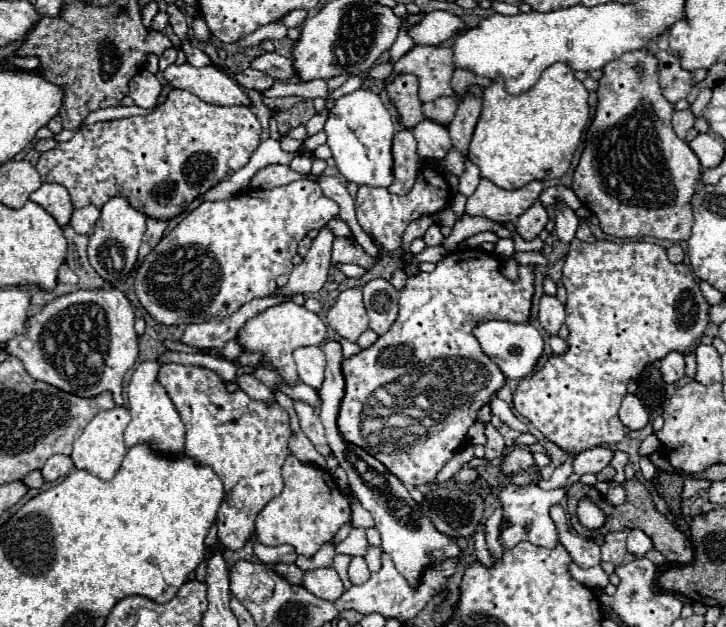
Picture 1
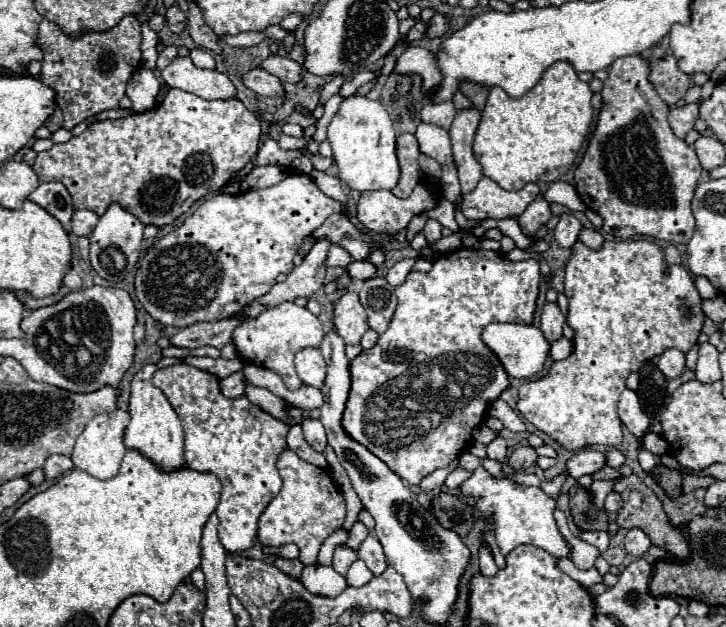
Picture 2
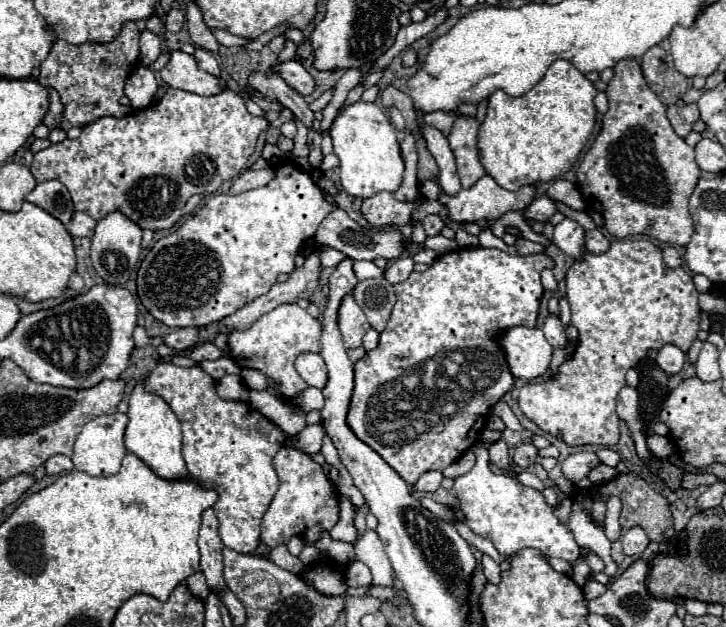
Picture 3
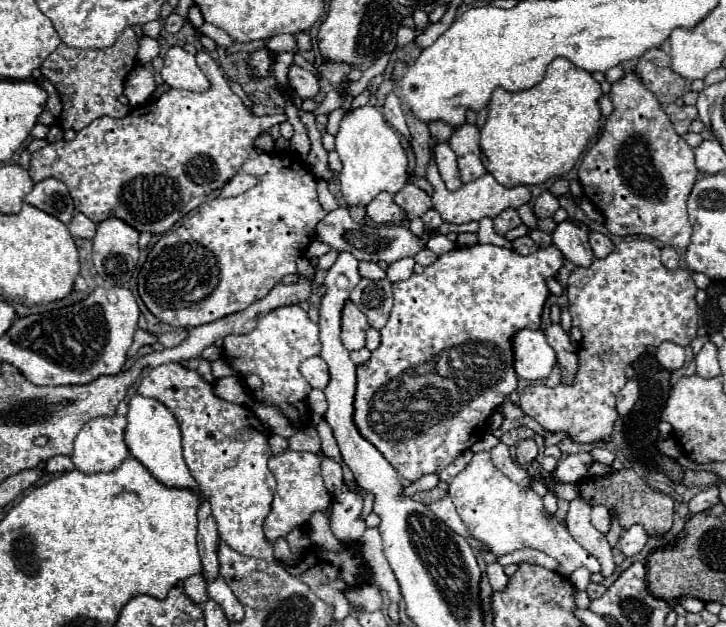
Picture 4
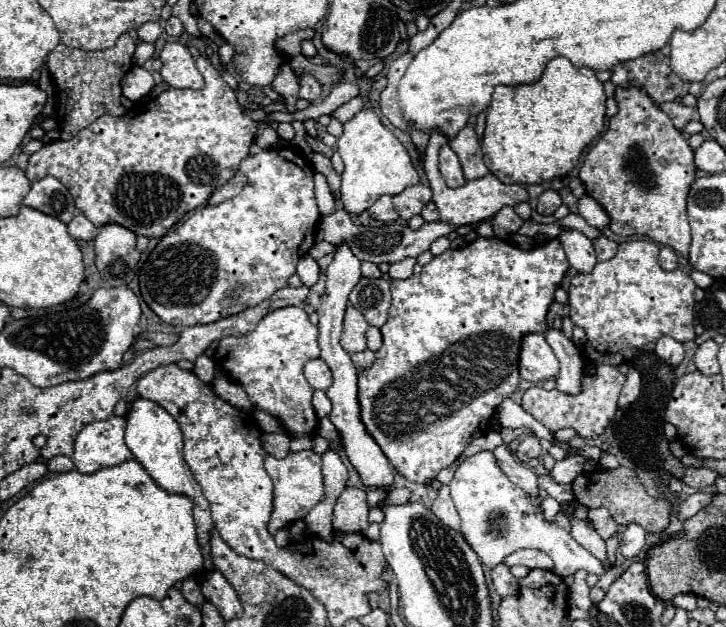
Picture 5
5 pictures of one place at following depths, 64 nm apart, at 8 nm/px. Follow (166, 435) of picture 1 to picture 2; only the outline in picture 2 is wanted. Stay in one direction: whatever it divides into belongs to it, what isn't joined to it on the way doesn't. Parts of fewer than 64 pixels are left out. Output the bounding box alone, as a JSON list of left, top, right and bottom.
[124,357,184,472]

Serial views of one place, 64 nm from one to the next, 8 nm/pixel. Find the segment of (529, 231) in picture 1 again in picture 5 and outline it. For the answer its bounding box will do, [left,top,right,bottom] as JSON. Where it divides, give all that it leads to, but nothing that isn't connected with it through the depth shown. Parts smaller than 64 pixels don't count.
[538,190,562,216]

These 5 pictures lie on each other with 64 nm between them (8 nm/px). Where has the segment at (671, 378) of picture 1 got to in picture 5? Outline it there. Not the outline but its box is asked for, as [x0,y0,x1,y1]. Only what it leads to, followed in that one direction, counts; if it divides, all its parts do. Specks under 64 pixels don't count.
[656,336,684,366]

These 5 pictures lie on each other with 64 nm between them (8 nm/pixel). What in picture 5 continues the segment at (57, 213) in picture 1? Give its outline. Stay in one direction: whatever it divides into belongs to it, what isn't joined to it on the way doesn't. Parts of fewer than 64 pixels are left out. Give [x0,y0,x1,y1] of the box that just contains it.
[22,176,74,224]

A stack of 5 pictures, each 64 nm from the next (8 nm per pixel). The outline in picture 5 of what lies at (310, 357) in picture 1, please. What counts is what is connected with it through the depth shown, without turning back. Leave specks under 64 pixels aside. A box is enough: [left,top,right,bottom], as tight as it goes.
[304,358,332,390]

